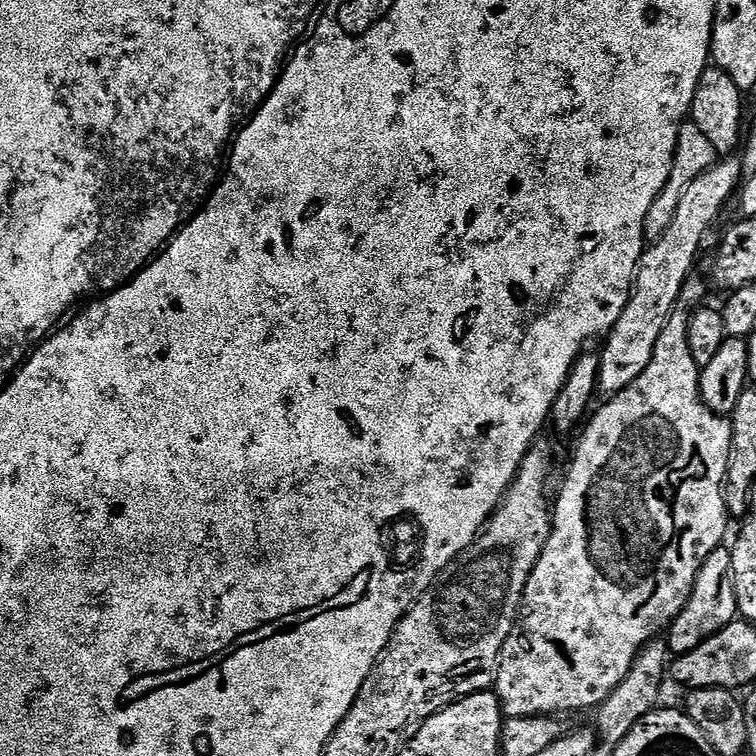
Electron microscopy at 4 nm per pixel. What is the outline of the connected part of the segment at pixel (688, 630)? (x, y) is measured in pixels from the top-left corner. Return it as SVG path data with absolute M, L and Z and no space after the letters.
M721 546L712 551L710 558L706 558L706 562L700 568L700 573L696 575L696 581L692 587L690 598L686 602L686 606L676 615L676 619L672 621L666 632L669 653L679 654L689 652L698 646L702 646L702 642L706 642L706 638L710 638L714 634L718 634L738 616L736 606L736 583L732 581L732 549L728 546Z

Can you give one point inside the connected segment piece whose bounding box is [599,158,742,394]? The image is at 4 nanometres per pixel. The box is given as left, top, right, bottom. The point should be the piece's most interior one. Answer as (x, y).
(667, 263)

